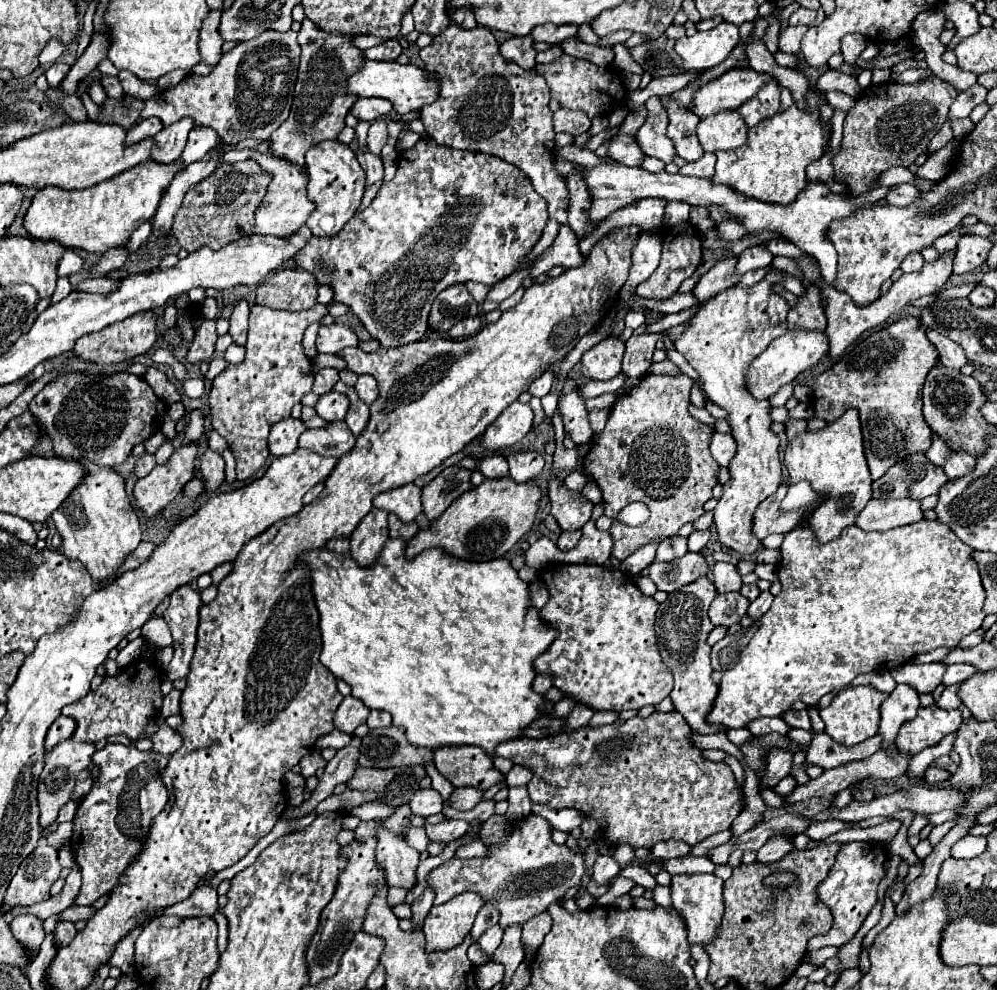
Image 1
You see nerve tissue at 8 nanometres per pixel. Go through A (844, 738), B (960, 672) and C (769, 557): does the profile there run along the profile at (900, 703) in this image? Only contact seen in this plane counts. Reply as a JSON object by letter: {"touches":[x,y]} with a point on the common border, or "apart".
{"A":{"touches":[879,714]},"B":"apart","C":"apart"}

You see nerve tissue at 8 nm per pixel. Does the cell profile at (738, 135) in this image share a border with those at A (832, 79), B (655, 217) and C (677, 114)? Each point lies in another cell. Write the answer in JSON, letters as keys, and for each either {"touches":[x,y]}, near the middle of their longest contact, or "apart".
{"A":"apart","B":"apart","C":{"touches":[697,137]}}

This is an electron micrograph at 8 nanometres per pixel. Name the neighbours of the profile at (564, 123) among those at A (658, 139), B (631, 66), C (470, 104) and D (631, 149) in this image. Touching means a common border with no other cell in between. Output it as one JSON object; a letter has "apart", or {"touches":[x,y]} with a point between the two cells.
{"A":"apart","B":"apart","C":{"touches":[553,124]},"D":"apart"}

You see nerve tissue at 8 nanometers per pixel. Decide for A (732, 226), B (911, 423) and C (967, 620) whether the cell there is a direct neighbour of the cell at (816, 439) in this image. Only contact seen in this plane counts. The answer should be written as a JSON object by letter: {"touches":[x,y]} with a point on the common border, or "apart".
{"A":"apart","B":{"touches":[862,436]},"C":{"touches":[827,540]}}

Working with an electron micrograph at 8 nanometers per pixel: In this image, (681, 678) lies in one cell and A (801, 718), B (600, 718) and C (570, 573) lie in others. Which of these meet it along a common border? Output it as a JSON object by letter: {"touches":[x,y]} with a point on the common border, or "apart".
{"A":"apart","B":"apart","C":{"touches":[660,653]}}

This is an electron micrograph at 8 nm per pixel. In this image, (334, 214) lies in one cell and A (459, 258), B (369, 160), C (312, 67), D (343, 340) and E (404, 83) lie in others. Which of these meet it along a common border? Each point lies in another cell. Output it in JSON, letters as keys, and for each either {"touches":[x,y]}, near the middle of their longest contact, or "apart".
{"A":{"touches":[337,234]},"B":{"touches":[361,167]},"C":{"touches":[314,146]},"D":"apart","E":"apart"}

